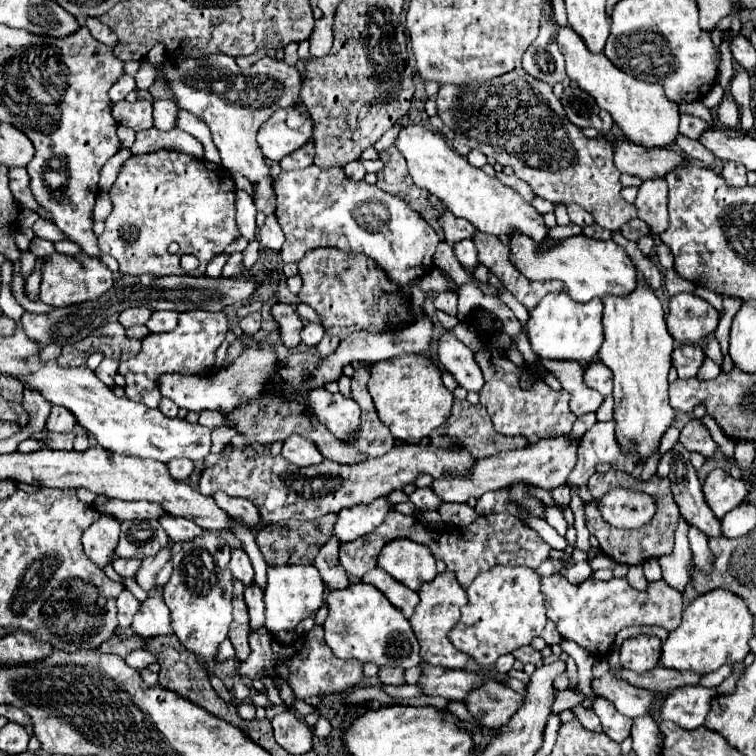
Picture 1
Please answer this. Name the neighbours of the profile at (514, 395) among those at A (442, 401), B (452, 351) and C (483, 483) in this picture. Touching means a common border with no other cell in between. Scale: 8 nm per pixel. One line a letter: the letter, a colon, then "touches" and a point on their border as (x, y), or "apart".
A: apart
B: touches (480, 370)
C: touches (549, 436)

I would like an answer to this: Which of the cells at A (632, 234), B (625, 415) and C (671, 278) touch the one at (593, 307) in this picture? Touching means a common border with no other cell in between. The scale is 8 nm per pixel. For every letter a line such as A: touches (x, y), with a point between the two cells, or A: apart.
A: apart
B: touches (602, 327)
C: apart

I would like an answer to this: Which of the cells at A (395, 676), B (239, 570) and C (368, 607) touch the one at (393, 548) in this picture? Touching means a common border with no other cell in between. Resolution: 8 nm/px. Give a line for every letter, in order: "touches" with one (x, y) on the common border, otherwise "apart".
A: apart
B: apart
C: apart

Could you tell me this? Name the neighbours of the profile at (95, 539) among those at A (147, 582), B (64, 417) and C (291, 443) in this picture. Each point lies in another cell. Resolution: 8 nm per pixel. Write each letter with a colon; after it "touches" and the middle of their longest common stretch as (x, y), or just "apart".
A: apart
B: apart
C: apart

